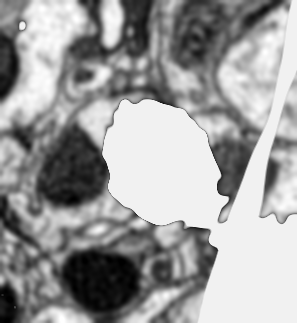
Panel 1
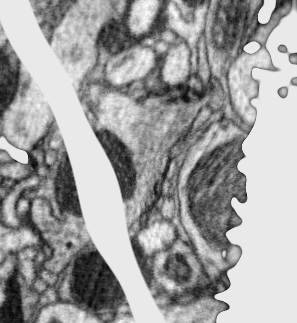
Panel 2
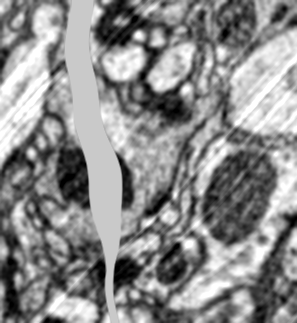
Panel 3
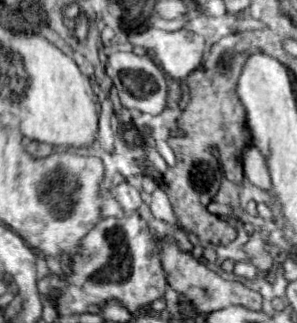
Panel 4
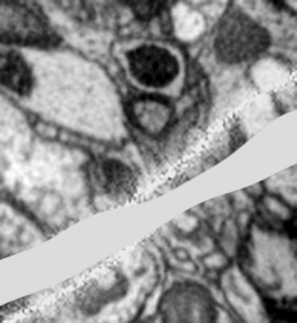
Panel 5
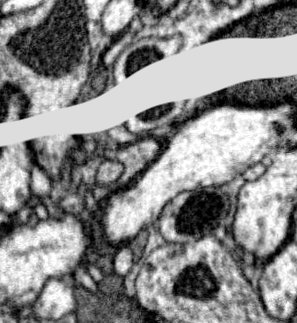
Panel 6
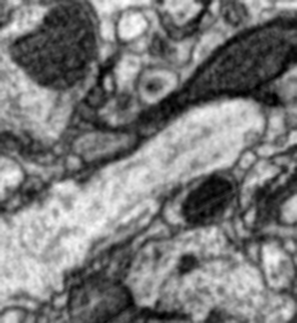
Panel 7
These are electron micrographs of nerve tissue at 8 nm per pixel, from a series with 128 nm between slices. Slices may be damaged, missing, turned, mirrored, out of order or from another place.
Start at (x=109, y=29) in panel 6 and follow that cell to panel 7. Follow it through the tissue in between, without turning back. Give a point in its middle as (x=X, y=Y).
(x=131, y=27)

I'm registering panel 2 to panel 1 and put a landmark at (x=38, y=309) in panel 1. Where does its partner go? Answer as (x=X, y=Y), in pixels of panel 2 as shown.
(x=43, y=315)

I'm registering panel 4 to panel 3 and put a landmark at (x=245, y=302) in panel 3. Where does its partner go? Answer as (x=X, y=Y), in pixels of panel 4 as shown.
(x=66, y=299)

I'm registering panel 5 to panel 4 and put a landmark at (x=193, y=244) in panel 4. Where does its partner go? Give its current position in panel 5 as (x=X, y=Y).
(x=185, y=257)

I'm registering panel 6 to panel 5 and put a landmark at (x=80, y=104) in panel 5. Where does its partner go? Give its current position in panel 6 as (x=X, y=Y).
(x=224, y=146)

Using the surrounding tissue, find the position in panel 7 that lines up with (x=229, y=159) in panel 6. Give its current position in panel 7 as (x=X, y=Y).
(x=229, y=143)

